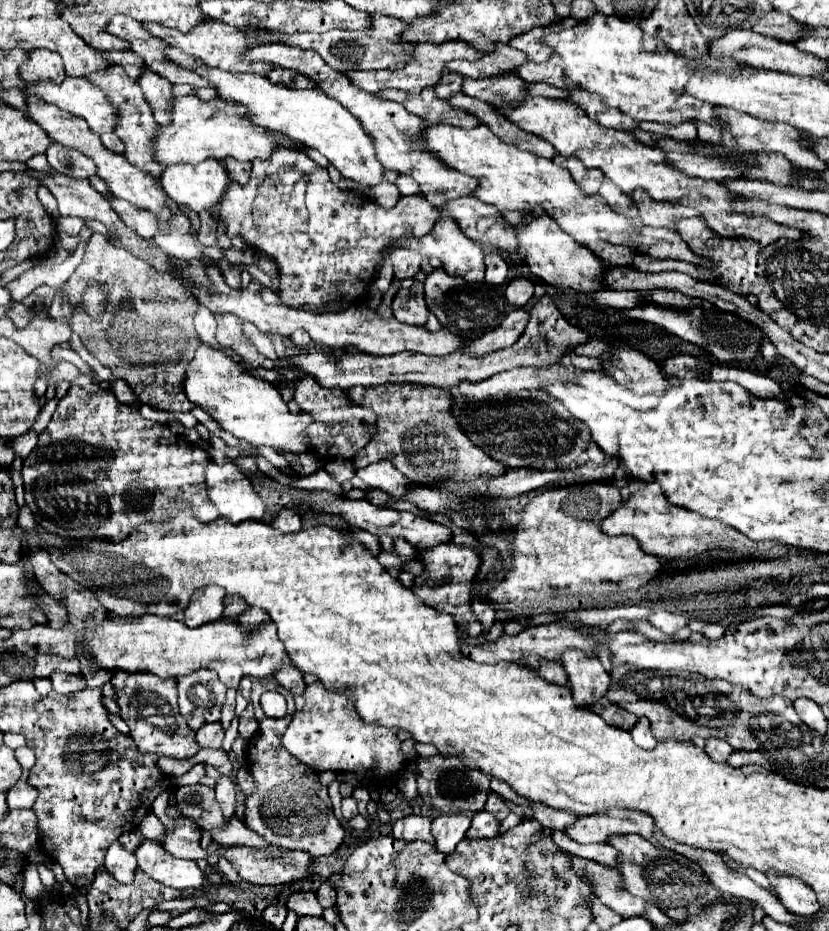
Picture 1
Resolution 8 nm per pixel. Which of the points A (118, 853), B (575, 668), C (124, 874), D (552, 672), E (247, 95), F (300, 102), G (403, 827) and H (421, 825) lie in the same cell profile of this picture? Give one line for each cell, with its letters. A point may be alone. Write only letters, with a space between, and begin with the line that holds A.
A C
B
D
E F
G H

